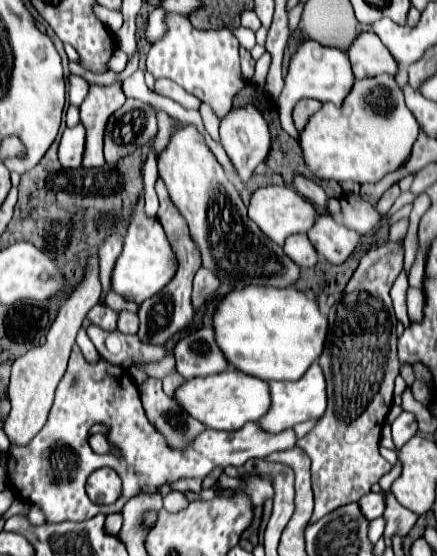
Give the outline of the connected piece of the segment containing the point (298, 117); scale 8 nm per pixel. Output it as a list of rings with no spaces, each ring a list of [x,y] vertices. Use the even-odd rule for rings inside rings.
[[[302,99],[294,105],[294,111],[292,111],[292,119],[294,119],[294,127],[296,129],[304,129],[304,121],[314,113],[314,109],[320,105],[320,101],[314,101],[314,99]]]

